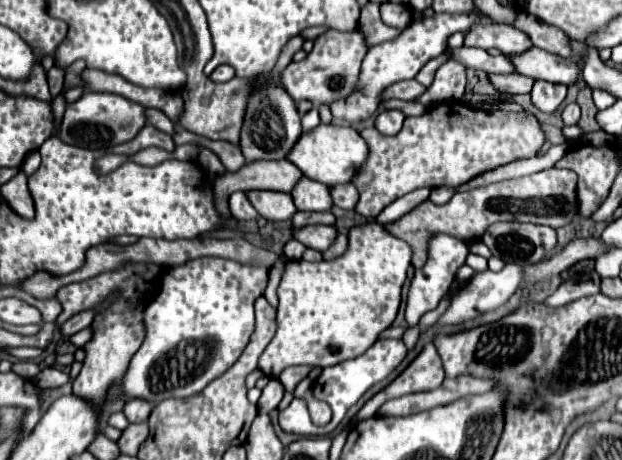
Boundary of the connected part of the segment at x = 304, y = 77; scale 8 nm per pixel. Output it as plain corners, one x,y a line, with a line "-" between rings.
327,30
315,38
315,46
307,54
305,60
291,62
281,72
281,84
295,102
309,100
315,106
331,104
335,100
347,98
355,90
357,72
361,70
361,60
365,54
367,54
367,44
359,30
355,30
355,32

